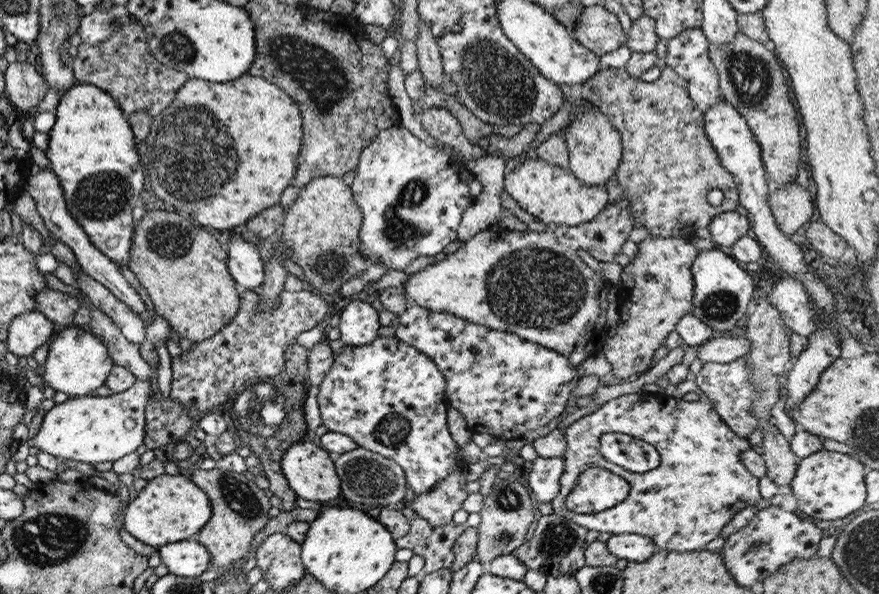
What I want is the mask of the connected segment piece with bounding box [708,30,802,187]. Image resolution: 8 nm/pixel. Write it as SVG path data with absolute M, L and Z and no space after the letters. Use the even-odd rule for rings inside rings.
M738 30L724 45L709 46L708 56L718 77L721 98L746 120L759 145L768 186L778 187L795 181L802 143L797 135L799 124L795 109L787 97L786 79L778 60L771 54L771 46L747 38Z

